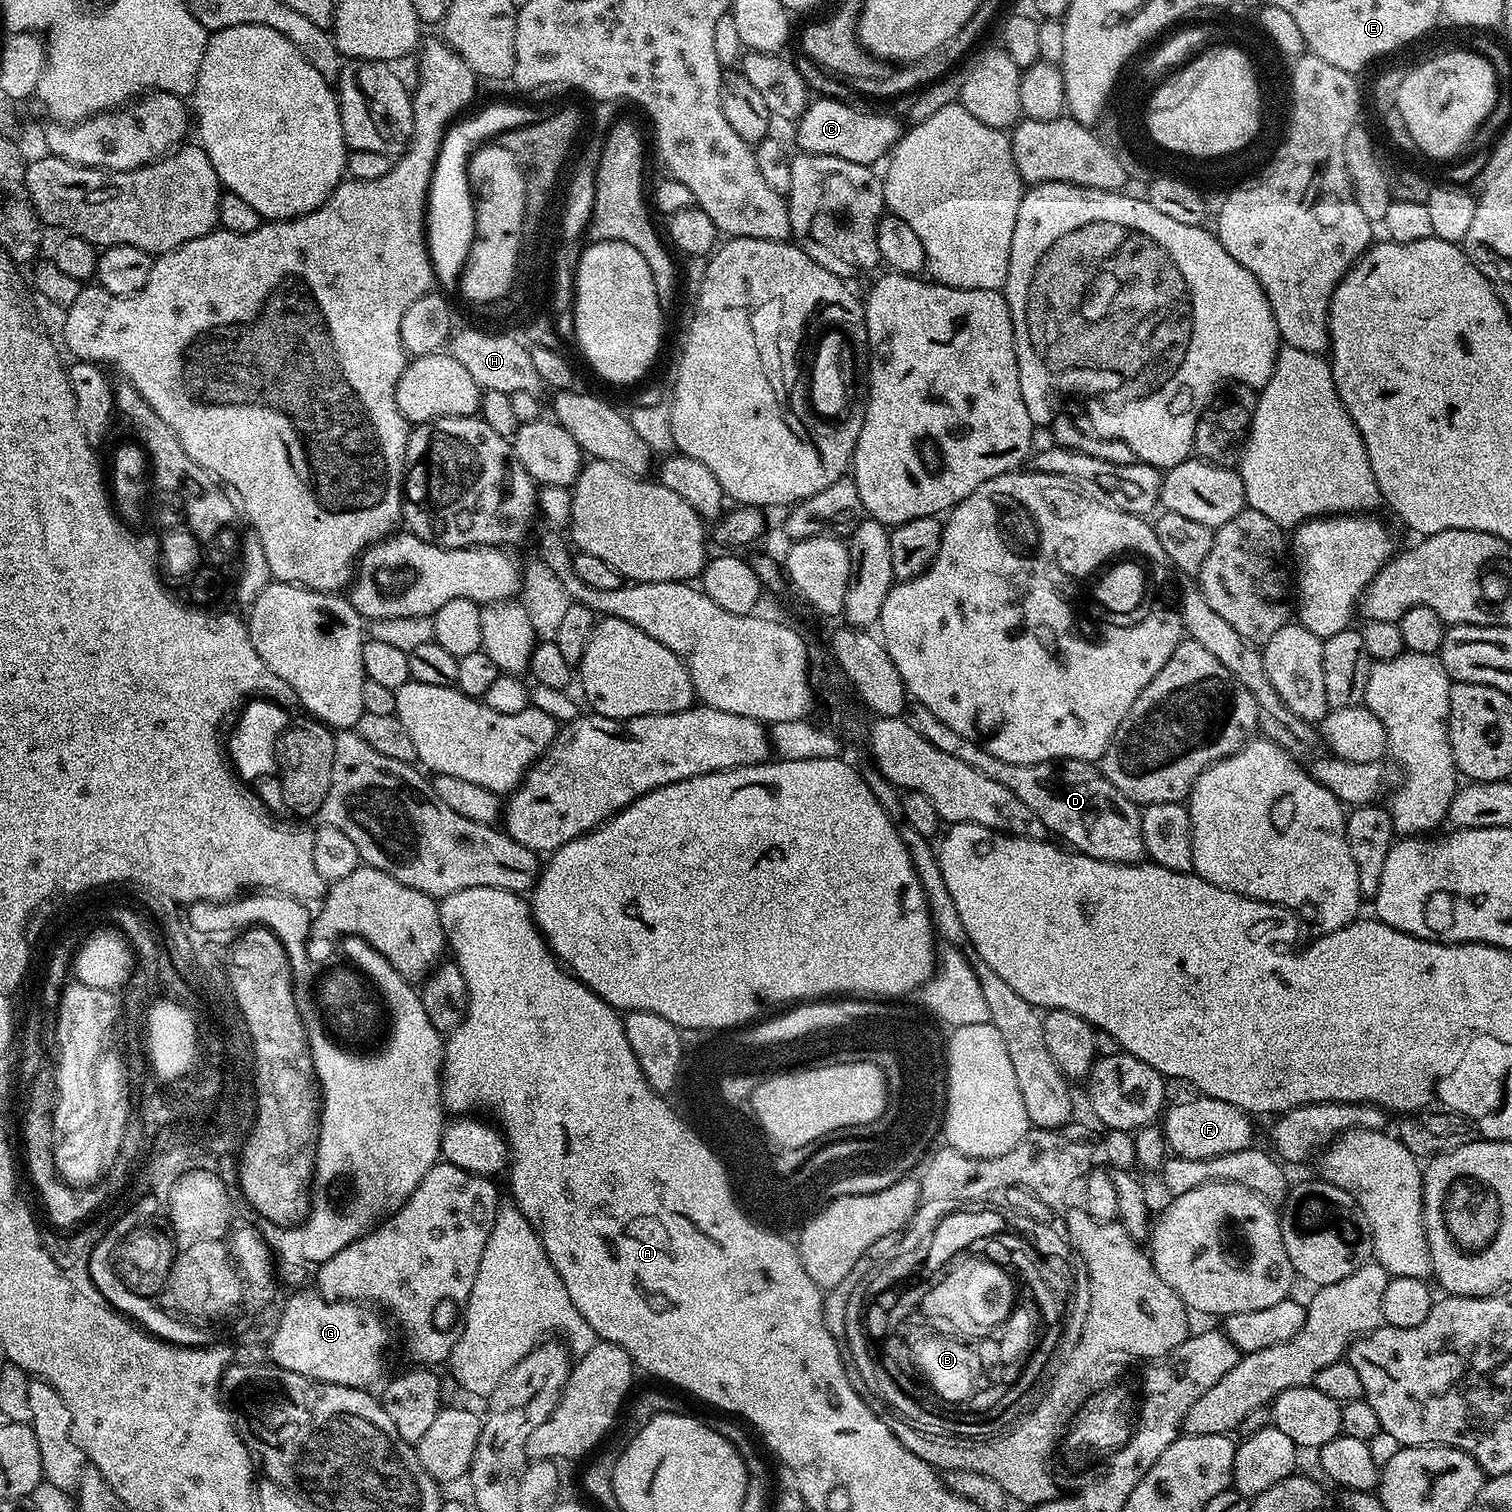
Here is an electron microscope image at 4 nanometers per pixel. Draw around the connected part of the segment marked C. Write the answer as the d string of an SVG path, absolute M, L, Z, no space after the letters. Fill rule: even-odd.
M813 99L800 115L795 128L797 149L800 152L846 158L846 162L869 166L875 165L875 160L883 161L902 135L902 127L894 117L883 116L880 112L863 112L840 100Z

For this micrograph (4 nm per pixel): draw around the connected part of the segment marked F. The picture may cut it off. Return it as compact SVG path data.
M1203 1094L1195 1098L1197 1100L1184 1100L1172 1109L1169 1107L1163 1113L1164 1141L1173 1157L1209 1160L1218 1154L1234 1154L1234 1150L1253 1147L1253 1117L1249 1113L1243 1112L1238 1106L1230 1106L1230 1102L1215 1100Z

